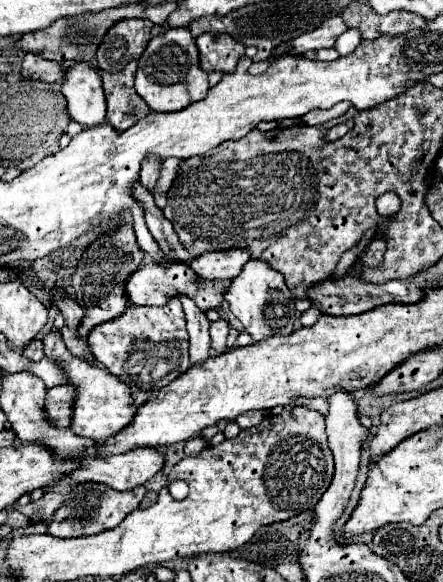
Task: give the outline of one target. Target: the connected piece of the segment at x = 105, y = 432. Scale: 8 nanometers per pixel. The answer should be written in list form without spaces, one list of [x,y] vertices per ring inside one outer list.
[[[58,331],[48,333],[42,341],[44,341],[46,357],[52,359],[56,365],[60,365],[64,373],[68,373],[68,383],[76,391],[74,405],[72,405],[72,419],[70,419],[70,429],[76,435],[90,437],[94,441],[104,441],[132,421],[138,407],[134,405],[134,401],[130,397],[130,387],[128,385],[124,385],[122,381],[112,377],[104,367],[92,365],[92,363],[88,363],[86,359],[80,359],[80,357],[74,357],[68,351],[68,347],[64,345],[62,335]]]

